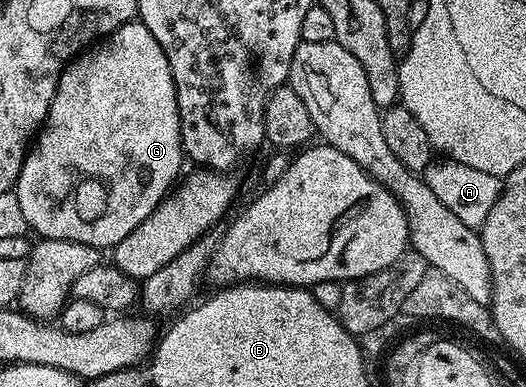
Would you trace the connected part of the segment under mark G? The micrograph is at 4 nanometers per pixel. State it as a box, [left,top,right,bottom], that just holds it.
[16,21,184,249]

